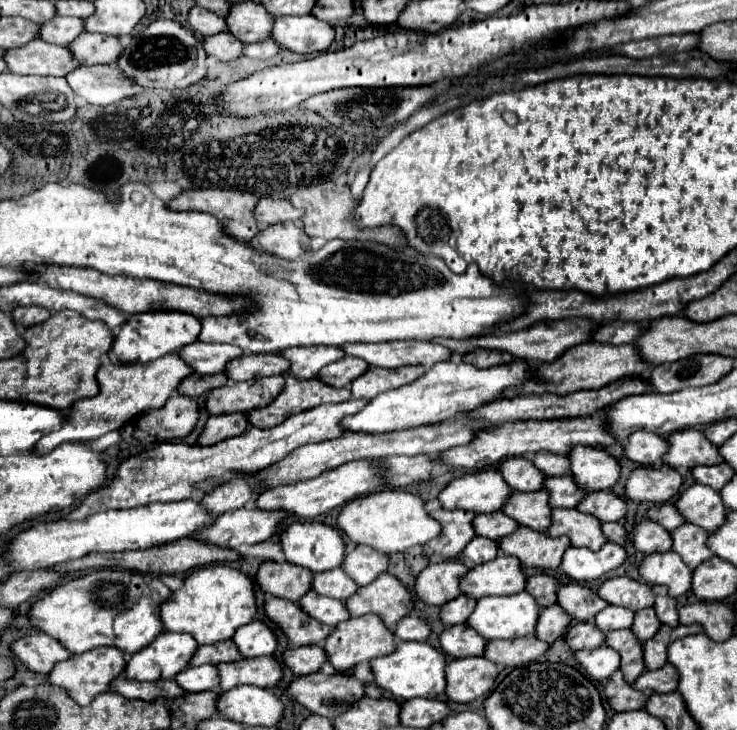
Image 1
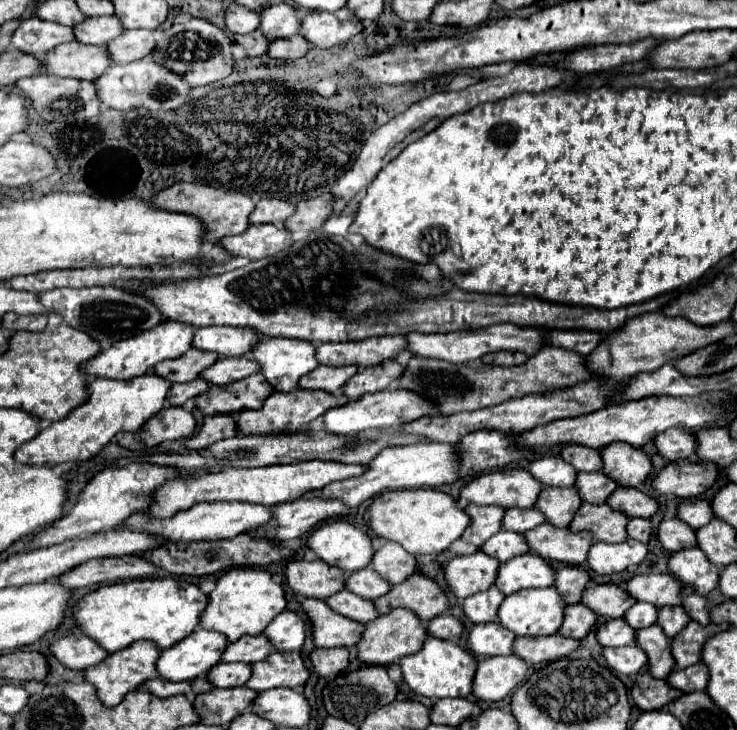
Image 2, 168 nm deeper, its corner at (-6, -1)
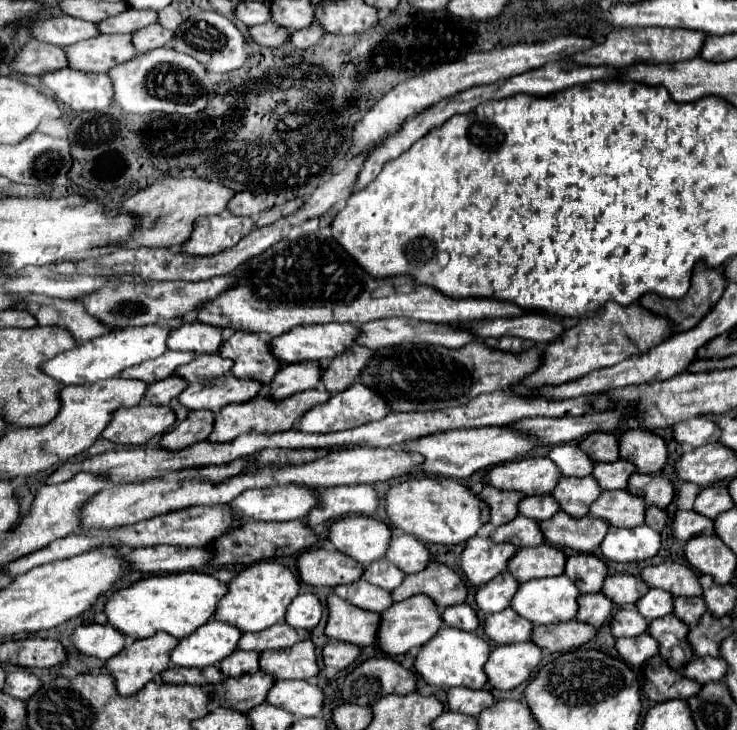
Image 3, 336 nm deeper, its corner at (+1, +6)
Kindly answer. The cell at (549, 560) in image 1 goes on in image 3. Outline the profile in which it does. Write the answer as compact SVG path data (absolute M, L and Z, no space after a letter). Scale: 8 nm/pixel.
M557 512L549 520L541 522L545 542L559 546L559 548L571 548L577 552L597 552L601 546L609 522L593 516L585 518L573 518L567 512Z

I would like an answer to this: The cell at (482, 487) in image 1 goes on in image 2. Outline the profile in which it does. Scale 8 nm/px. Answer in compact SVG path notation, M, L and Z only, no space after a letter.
M502 469L474 477L460 489L460 499L476 505L496 505L502 509L528 509L536 503L540 483L526 469Z

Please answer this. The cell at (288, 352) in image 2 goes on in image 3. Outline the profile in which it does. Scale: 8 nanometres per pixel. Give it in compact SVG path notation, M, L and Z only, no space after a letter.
M235 332L227 338L219 352L221 358L233 360L231 374L237 378L253 378L261 384L269 384L279 370L279 360L269 352L267 340L261 340L251 332Z

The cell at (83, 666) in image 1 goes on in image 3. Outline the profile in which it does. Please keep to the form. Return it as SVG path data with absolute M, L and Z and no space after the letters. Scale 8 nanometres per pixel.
M157 632L151 638L143 638L143 640L131 642L125 648L125 652L121 652L121 656L113 656L113 660L107 660L107 668L109 668L111 676L115 678L119 694L131 696L131 694L139 692L147 682L155 680L163 670L167 670L169 664L171 664L169 656L171 656L171 652L173 652L173 648L177 644L179 644L177 638L173 638L173 636L165 634L165 632Z

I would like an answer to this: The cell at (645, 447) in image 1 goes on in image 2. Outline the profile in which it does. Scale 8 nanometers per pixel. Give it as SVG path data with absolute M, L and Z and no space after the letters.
M668 429L664 433L660 433L656 439L654 439L654 445L656 445L656 451L660 457L664 457L666 461L674 463L674 461L680 461L680 459L688 459L694 455L694 449L696 449L696 439L692 439L694 433L686 431L686 429Z

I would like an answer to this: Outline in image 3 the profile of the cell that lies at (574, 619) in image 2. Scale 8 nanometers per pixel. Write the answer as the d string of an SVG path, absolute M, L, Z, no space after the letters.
M603 592L583 594L581 608L577 612L577 620L601 628L609 620L611 612L613 612L613 602Z

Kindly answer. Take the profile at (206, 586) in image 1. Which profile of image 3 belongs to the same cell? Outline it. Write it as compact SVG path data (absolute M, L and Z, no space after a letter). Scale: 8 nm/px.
M257 562L229 582L229 596L217 606L217 620L229 622L243 632L261 632L285 618L287 606L301 592L299 578L279 562Z

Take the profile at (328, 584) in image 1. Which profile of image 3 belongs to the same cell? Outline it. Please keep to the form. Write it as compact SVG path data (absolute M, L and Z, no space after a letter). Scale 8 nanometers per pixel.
M381 558L381 560L375 560L373 564L369 564L365 568L365 574L363 574L363 580L379 586L379 588L385 588L385 590L395 590L403 580L405 580L405 572L399 570L391 560L387 558Z

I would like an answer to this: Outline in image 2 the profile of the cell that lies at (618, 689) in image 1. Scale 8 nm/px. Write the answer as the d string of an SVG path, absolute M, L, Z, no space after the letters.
M644 669L636 675L634 687L630 689L630 697L634 701L634 705L640 711L654 711L654 709L662 709L664 705L668 705L670 701L674 701L676 697L680 697L682 693L672 689L666 681L654 679L648 669L644 673Z

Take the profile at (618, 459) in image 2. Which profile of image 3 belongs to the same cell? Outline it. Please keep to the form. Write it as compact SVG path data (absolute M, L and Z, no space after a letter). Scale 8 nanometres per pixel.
M627 430L621 436L621 458L637 466L641 474L657 474L667 464L667 442L649 430Z

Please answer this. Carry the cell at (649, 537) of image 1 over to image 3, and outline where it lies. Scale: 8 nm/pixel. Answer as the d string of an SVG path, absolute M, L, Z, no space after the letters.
M679 510L679 512L675 514L671 526L673 526L675 538L679 538L679 540L683 540L683 542L687 542L687 540L691 540L691 538L695 538L695 536L701 536L703 532L705 532L707 536L713 536L713 534L715 534L713 520L707 518L707 516L701 516L701 514L697 514L697 512L693 512L693 510L689 510L689 512Z

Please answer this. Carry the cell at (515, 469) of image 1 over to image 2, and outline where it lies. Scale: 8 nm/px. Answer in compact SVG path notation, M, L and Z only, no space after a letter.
M544 455L528 465L528 471L536 481L546 487L572 487L576 481L576 471L568 467L558 455Z

